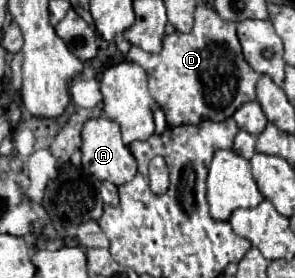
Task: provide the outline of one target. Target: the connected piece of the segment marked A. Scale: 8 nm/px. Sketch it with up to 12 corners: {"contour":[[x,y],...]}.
{"contour":[[107,116],[83,126],[83,168],[115,186],[137,174],[137,160]]}

